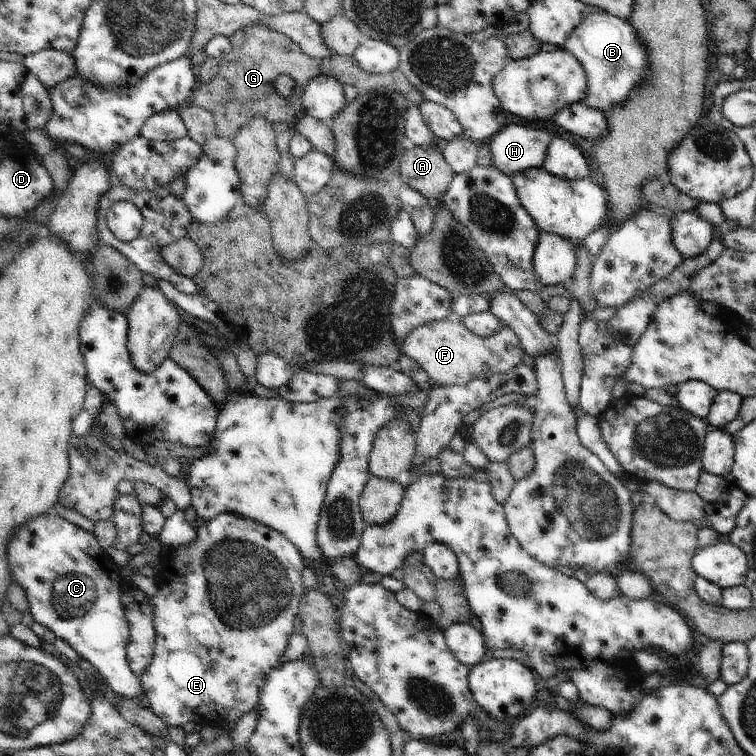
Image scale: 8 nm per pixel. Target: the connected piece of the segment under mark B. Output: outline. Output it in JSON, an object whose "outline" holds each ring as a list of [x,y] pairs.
{"outline":[[[606,11],[594,12],[582,20],[562,48],[570,52],[586,72],[588,88],[582,102],[588,108],[608,110],[624,102],[632,88],[648,74],[648,56],[636,36],[636,30],[626,20],[620,20]]]}

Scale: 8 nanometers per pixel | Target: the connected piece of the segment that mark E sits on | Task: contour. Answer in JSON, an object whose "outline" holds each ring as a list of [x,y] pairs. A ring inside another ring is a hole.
{"outline":[[[224,513],[209,520],[208,524],[195,528],[196,538],[194,542],[186,546],[178,546],[178,554],[174,558],[174,572],[178,574],[178,586],[164,586],[158,588],[157,593],[150,597],[150,604],[154,606],[154,630],[155,647],[152,661],[146,672],[143,672],[139,679],[142,683],[143,692],[151,704],[149,708],[158,718],[162,718],[169,726],[184,726],[186,722],[196,722],[201,726],[235,725],[245,714],[256,708],[260,700],[262,686],[266,682],[266,677],[270,671],[283,658],[284,651],[288,647],[290,636],[294,630],[294,621],[299,609],[301,596],[304,594],[302,585],[302,570],[304,570],[304,558],[301,552],[280,532],[274,528],[254,522],[250,518],[242,518],[232,513]]]}

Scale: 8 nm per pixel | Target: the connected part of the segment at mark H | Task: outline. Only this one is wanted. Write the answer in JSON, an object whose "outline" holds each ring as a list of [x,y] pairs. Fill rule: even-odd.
{"outline":[[[509,123],[491,136],[488,148],[492,154],[492,166],[511,179],[518,173],[540,168],[553,137],[539,128]]]}

